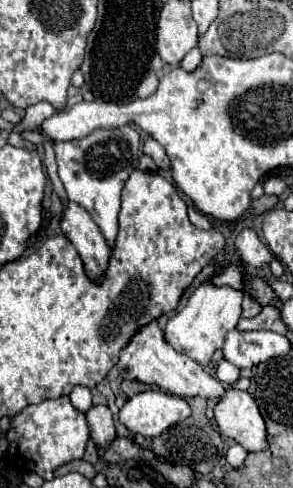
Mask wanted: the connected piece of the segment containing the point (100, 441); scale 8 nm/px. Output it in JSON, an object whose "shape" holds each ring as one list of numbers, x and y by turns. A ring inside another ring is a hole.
{"shape":[[92,405,86,411,86,419,88,419,88,425,90,425,90,435,92,435,94,445,100,451,104,451,104,447,108,447,108,443,112,443,112,439,116,437,112,411,104,405]]}

